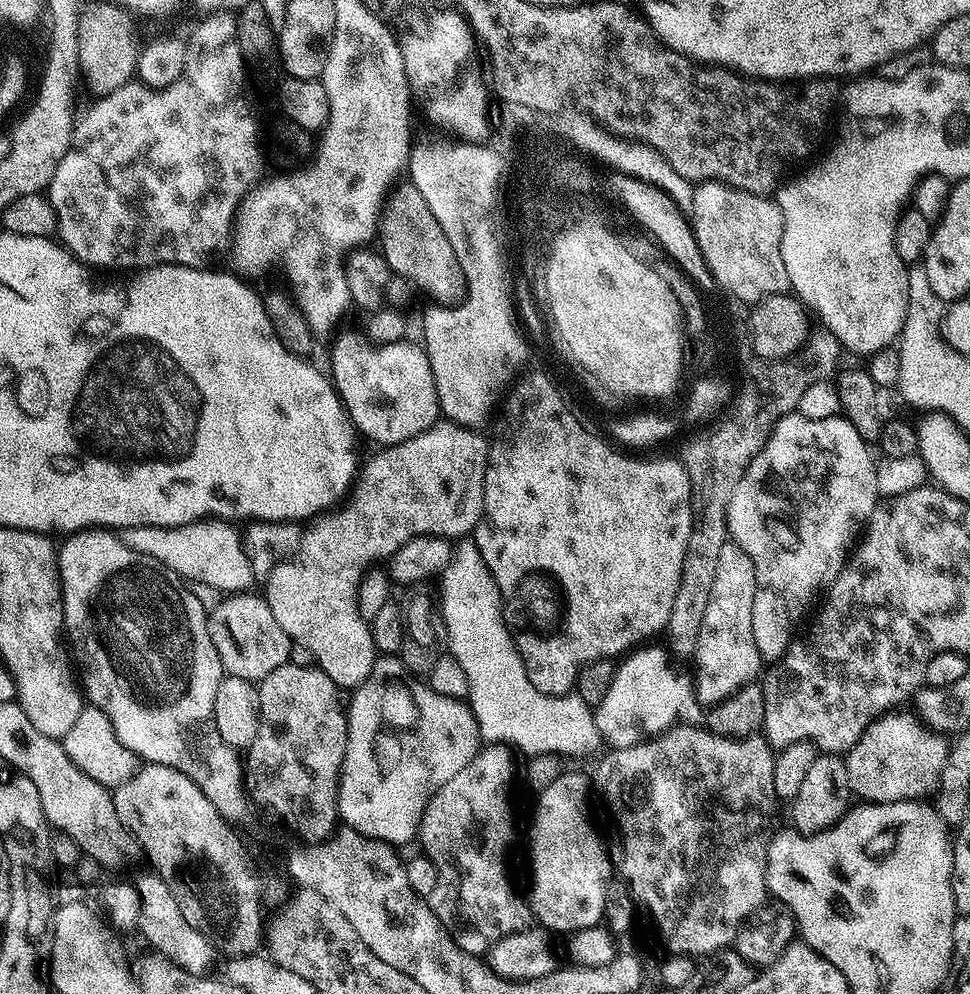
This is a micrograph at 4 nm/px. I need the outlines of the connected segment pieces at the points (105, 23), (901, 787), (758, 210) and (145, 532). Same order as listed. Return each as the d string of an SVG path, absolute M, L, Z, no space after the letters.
M119 3L92 4L83 9L78 22L78 58L80 76L88 83L93 97L109 96L118 86L129 83L136 76L136 28L129 9L121 8Z
M893 710L877 716L862 738L858 738L858 742L854 742L854 746L843 757L853 797L874 804L893 804L899 800L928 798L935 793L942 766L946 766L949 741L924 727L914 716L903 716L902 713Z
M705 180L694 187L690 213L692 232L702 258L717 285L752 306L767 296L782 296L791 289L782 258L782 210L775 199L755 196L718 180Z
M203 518L192 523L165 528L162 526L125 528L119 533L119 537L122 543L130 546L130 550L138 550L138 554L146 554L162 562L162 566L174 570L174 574L178 574L186 582L217 588L220 594L239 594L253 587L251 584L254 583L254 577L250 562L244 553L241 533L235 532L232 528L235 527L227 520Z

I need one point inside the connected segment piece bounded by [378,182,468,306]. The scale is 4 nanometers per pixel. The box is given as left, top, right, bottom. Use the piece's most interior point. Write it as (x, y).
(415, 247)

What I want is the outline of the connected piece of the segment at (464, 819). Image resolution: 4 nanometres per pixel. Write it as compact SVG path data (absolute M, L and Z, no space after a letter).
M499 742L481 747L470 763L429 798L418 833L418 843L424 847L421 848L423 855L429 856L438 870L438 886L434 886L434 894L426 898L428 904L457 946L479 957L483 957L502 938L529 927L534 920L529 901L516 893L508 877L508 864L504 861L512 844L512 835L516 832L516 816L512 813L512 779L518 776L518 768L516 772L512 755L513 749Z

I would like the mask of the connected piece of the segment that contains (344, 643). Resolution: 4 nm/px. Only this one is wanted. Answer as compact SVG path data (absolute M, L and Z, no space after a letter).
M440 422L437 423L436 427L418 434L414 438L406 438L406 442L390 444L383 450L377 451L380 453L377 456L370 457L365 464L363 461L362 467L356 472L354 483L351 485L346 499L339 505L341 508L337 512L334 512L335 510L328 510L323 514L317 515L307 525L309 528L305 527L303 529L300 537L300 547L288 556L287 559L280 561L279 564L275 564L263 581L263 584L265 584L264 589L262 589L262 595L267 600L270 610L274 610L274 618L278 618L278 626L282 626L282 630L286 630L286 634L292 639L293 644L306 646L306 650L310 650L310 654L314 654L314 658L316 659L315 667L321 668L336 683L337 689L345 690L344 688L348 688L347 690L355 690L359 688L360 683L368 679L368 675L372 672L372 664L378 658L378 649L376 643L372 640L372 629L369 621L365 620L363 614L360 613L360 582L364 579L369 569L371 569L368 567L375 560L381 559L380 561L383 561L385 558L392 556L403 544L410 542L410 538L414 538L415 536L467 537L475 529L476 523L479 522L481 516L483 516L484 471L488 465L489 441L487 439L483 440L479 436L480 434L479 431L471 428L462 428L459 424Z

